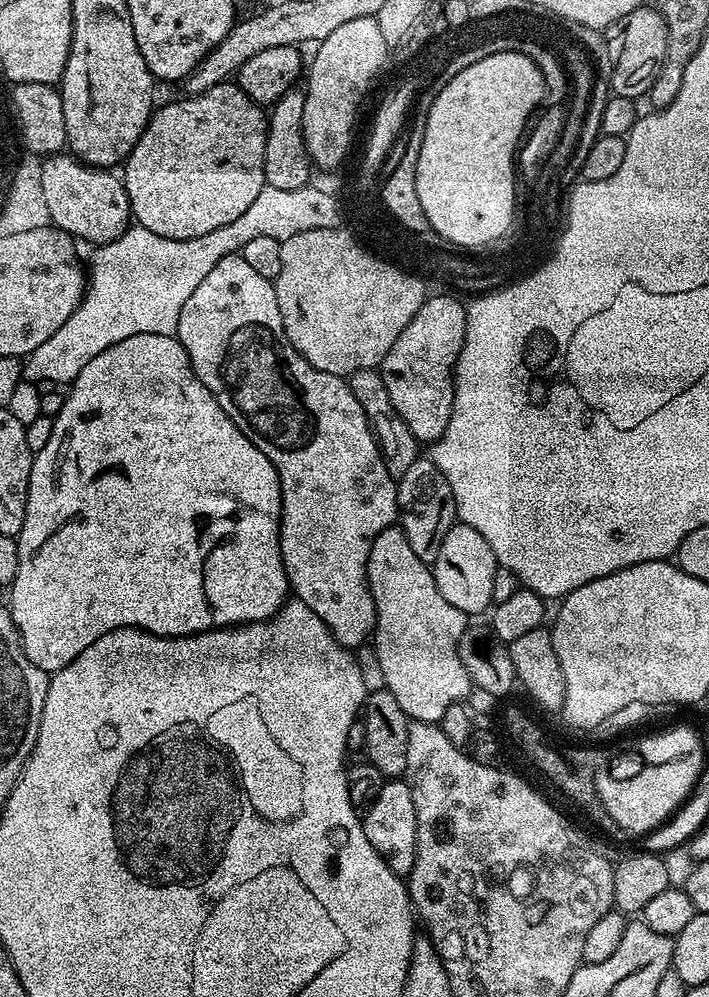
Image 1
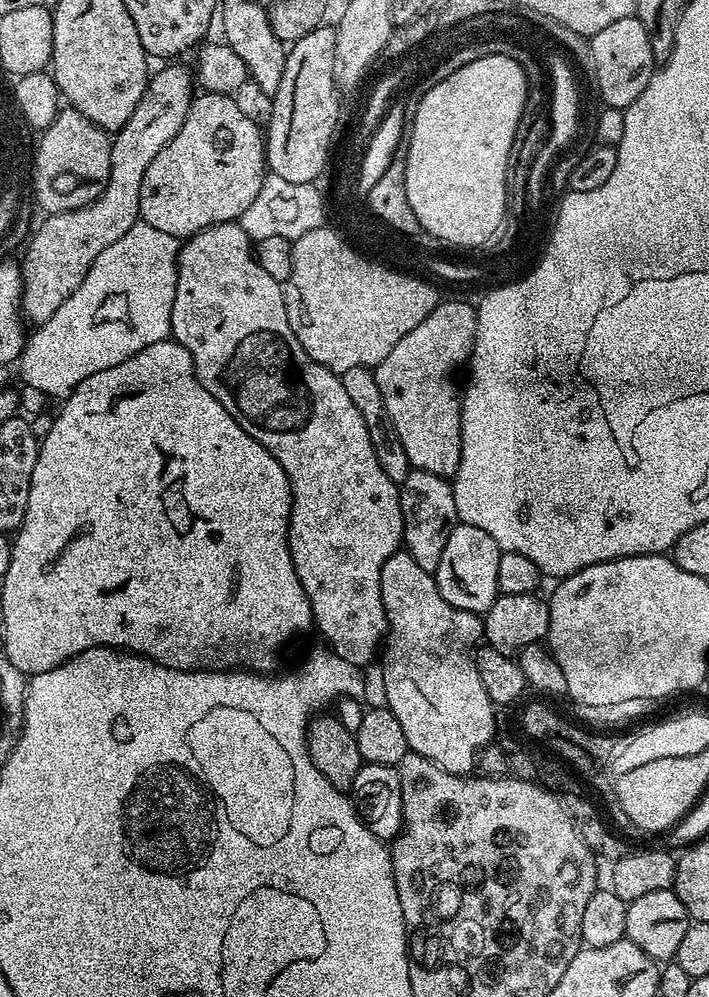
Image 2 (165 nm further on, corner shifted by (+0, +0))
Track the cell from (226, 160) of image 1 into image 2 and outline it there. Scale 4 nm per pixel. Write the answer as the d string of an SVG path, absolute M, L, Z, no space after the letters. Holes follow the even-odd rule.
M204 92L197 95L192 101L190 110L186 114L186 122L182 122L182 130L170 138L168 145L146 166L146 178L142 178L142 190L140 191L140 220L145 224L154 226L154 230L163 230L164 233L170 234L177 238L187 238L195 236L203 228L209 228L215 224L230 224L239 221L240 215L258 198L258 190L262 190L264 177L266 175L266 153L264 150L265 137L262 135L262 128L255 124L238 105L235 104L232 96L223 96L217 92Z

